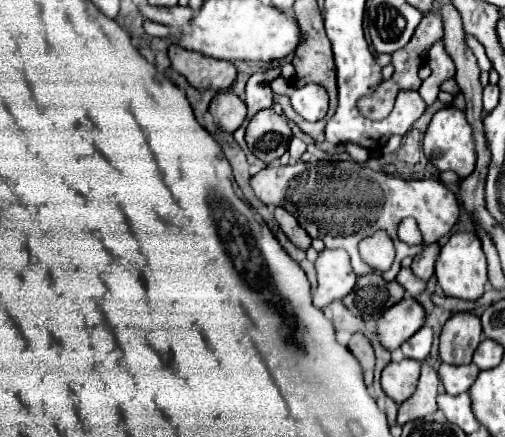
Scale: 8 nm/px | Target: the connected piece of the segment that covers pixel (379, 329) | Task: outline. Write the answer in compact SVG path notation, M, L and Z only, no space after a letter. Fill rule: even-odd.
M406 296L376 320L376 336L388 352L394 352L424 326L424 320L424 308L414 298Z

